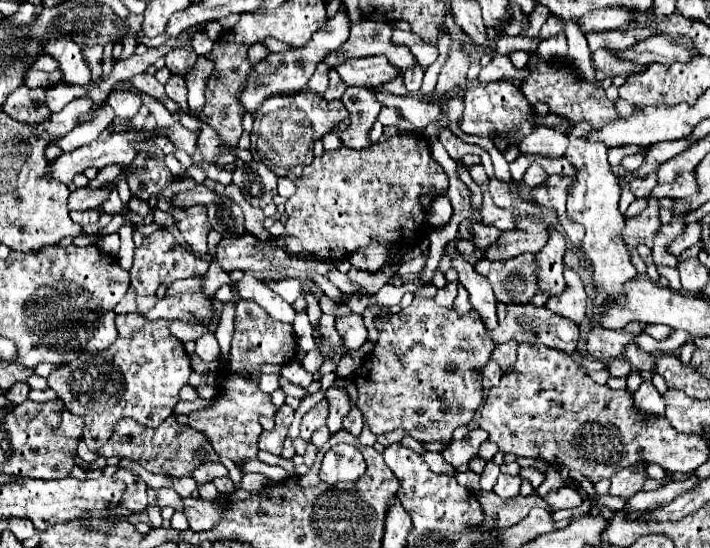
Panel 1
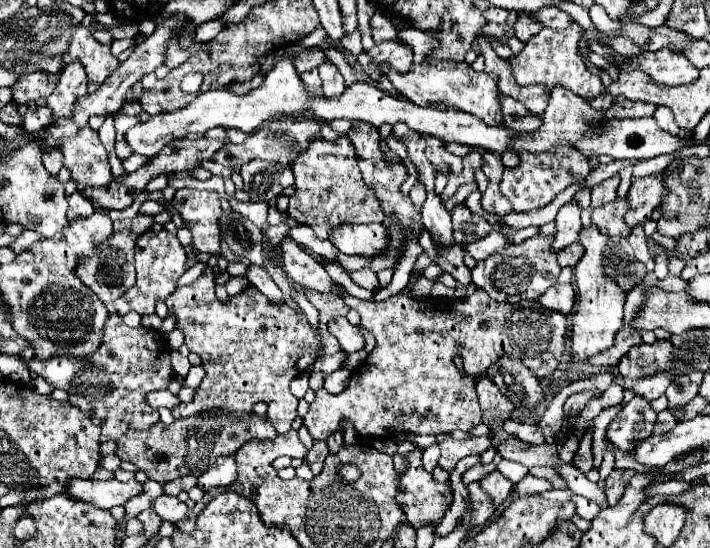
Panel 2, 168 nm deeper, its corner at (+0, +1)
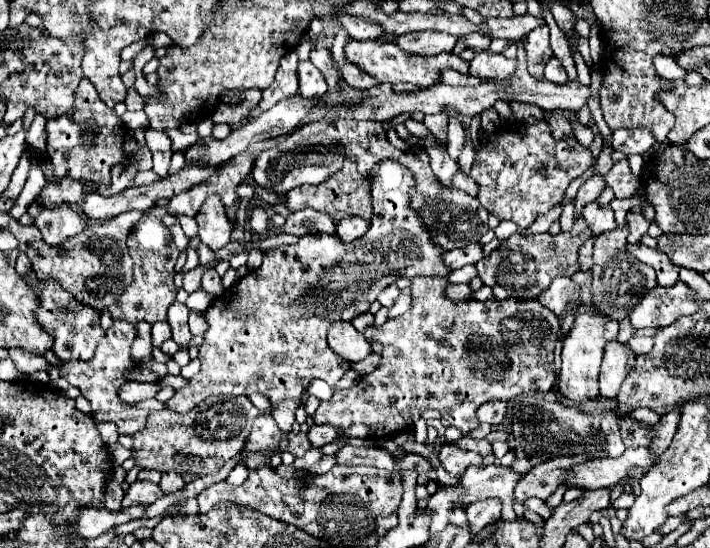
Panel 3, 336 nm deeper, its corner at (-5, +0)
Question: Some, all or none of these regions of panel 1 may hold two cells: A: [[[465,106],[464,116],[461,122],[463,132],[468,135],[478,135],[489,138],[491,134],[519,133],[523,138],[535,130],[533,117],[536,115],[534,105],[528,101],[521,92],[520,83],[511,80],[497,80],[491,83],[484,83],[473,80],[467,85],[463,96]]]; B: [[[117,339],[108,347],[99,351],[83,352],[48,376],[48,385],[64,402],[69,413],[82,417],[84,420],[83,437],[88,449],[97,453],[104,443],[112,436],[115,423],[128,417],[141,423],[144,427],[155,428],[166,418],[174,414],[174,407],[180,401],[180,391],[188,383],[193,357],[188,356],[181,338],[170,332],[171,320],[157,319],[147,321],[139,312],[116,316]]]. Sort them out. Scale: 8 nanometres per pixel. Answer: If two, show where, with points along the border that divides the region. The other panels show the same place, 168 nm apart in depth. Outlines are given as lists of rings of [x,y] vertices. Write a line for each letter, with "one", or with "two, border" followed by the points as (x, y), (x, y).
A: one
B: one

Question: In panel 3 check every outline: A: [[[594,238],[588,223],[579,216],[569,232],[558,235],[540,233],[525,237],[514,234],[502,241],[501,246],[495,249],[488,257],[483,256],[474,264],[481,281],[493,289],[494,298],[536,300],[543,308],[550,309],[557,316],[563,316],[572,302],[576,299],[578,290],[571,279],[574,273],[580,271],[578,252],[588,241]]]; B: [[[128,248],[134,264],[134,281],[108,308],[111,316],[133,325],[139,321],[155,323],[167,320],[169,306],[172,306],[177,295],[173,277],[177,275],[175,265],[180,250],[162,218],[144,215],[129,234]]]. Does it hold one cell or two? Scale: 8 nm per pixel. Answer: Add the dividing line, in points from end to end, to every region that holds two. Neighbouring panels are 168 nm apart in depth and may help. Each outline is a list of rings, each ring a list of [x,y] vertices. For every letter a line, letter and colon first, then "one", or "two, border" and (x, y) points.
A: two, border (570, 277), (557, 276), (536, 300)
B: one

